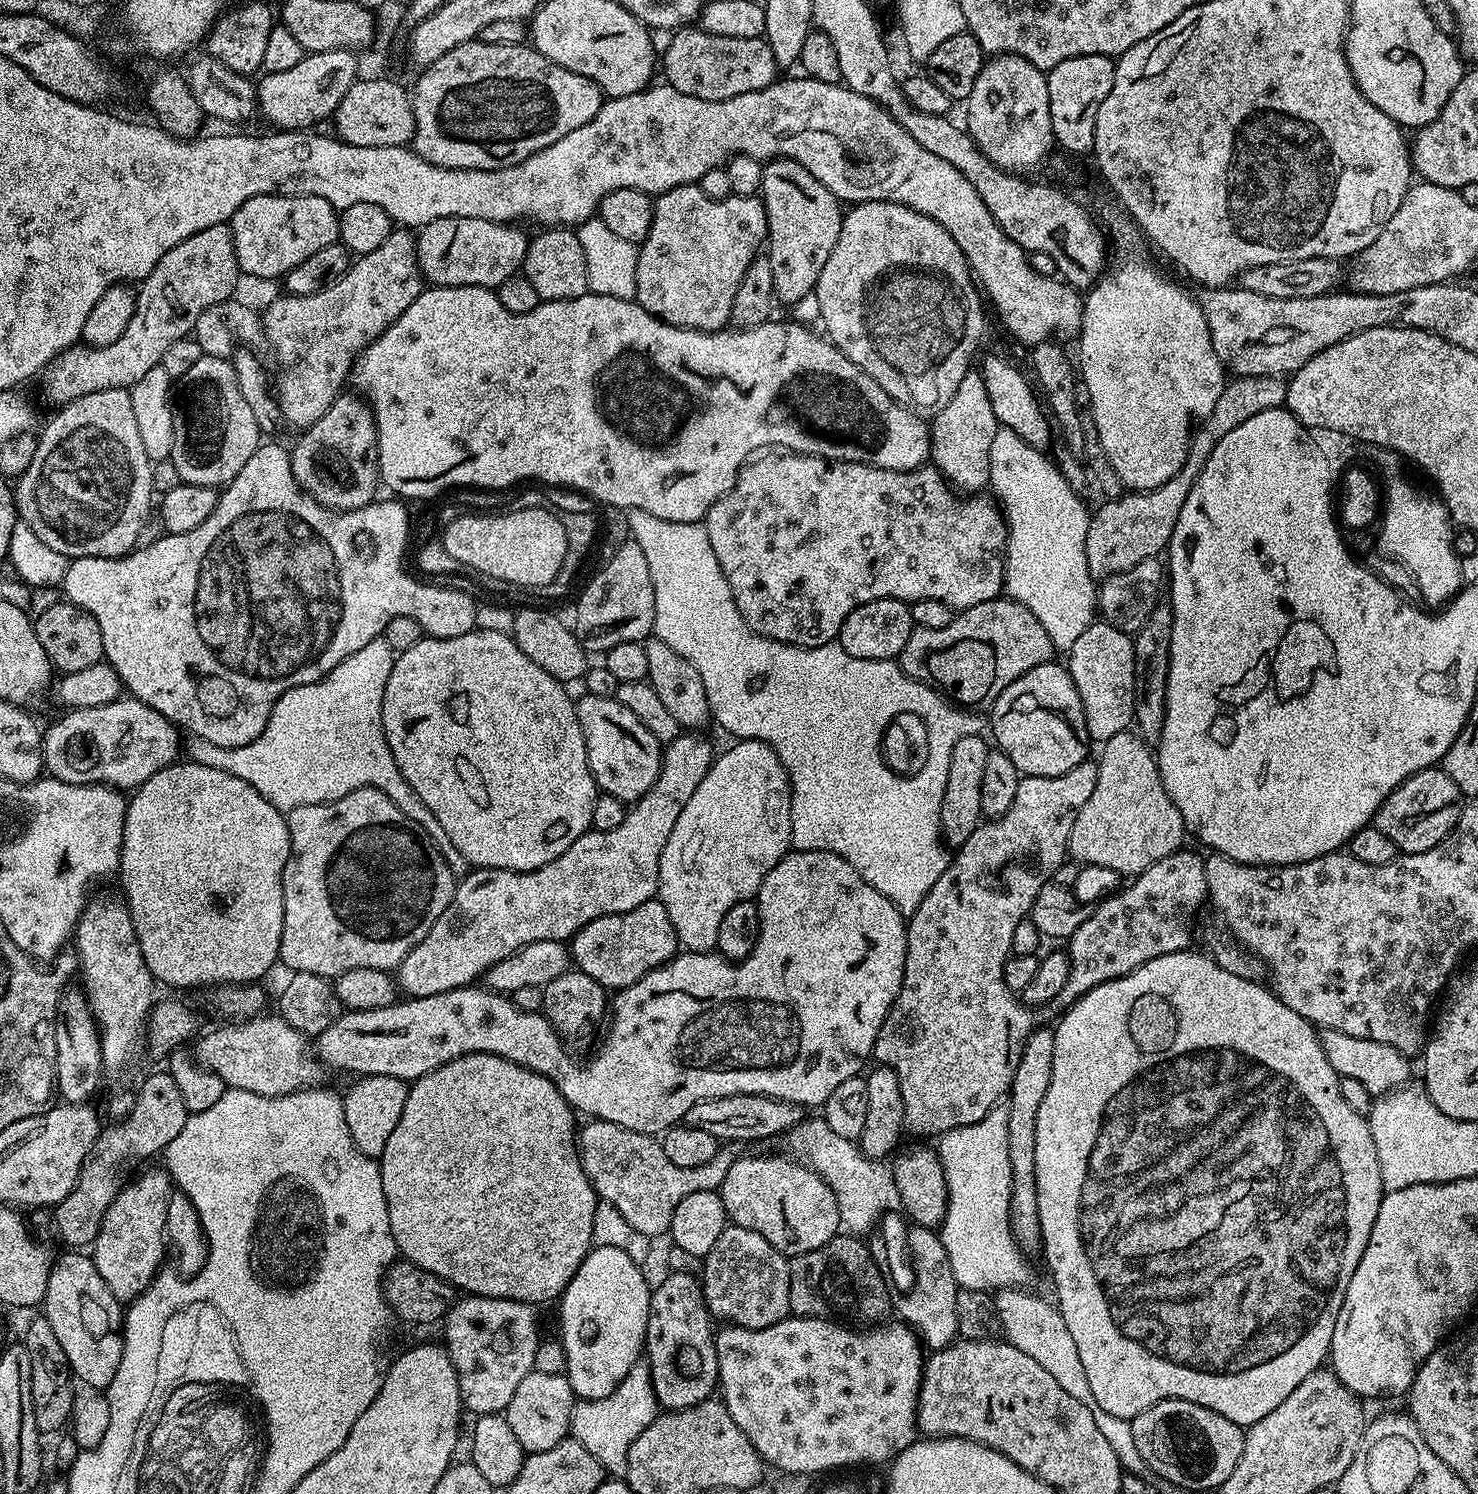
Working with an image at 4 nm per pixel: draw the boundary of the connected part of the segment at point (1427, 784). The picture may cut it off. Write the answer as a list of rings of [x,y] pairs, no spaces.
[[[1433,766],[1406,778],[1406,782],[1392,791],[1376,811],[1374,826],[1382,830],[1401,853],[1425,852],[1438,846],[1456,829],[1461,807],[1458,786],[1450,782],[1443,767]]]

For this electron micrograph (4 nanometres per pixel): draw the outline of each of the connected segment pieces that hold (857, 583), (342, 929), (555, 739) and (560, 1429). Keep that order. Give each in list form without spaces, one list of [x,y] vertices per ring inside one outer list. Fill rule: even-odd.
[[[768,454],[765,460],[753,459],[740,469],[736,484],[704,515],[703,525],[710,534],[710,550],[722,566],[722,574],[732,591],[734,602],[745,622],[758,634],[783,644],[796,644],[799,648],[813,648],[831,644],[840,635],[842,622],[858,606],[882,598],[911,602],[934,598],[946,602],[953,610],[978,606],[997,599],[1004,592],[1004,553],[1008,546],[1008,526],[997,501],[988,494],[972,494],[965,498],[957,494],[943,473],[935,466],[915,468],[913,472],[895,472],[885,468],[872,468],[868,464],[855,464],[845,460],[831,462],[820,456],[799,454]]]
[[[359,788],[346,794],[346,798],[338,798],[334,802],[298,806],[293,812],[287,813],[286,819],[290,834],[290,858],[282,874],[284,921],[279,963],[285,964],[292,972],[309,972],[329,978],[341,976],[346,970],[355,968],[377,968],[383,972],[399,969],[406,954],[410,954],[410,950],[414,950],[414,946],[418,946],[418,942],[422,942],[422,938],[430,934],[434,922],[438,922],[442,910],[450,906],[456,892],[457,877],[436,848],[436,843],[424,833],[418,822],[406,818],[406,814],[402,814],[402,810],[398,810],[398,806],[394,806],[394,802],[390,802],[390,798],[386,798],[386,794],[382,794],[382,790],[377,788]]]
[[[473,630],[458,638],[425,638],[396,656],[386,682],[386,694],[382,694],[382,726],[386,742],[394,754],[394,762],[402,778],[410,782],[414,794],[418,794],[426,810],[438,818],[442,830],[446,830],[450,842],[454,842],[469,865],[476,868],[505,868],[511,872],[533,872],[535,868],[554,862],[554,858],[561,856],[583,832],[592,828],[592,811],[598,789],[586,758],[586,742],[578,722],[576,700],[568,697],[564,688],[567,687],[546,674],[542,666],[534,666],[534,662],[530,662],[530,658],[518,650],[509,633],[496,633],[494,630]]]
[[[533,1370],[518,1382],[518,1390],[514,1390],[514,1398],[510,1398],[506,1409],[510,1426],[528,1454],[558,1446],[558,1442],[566,1439],[570,1432],[574,1393],[567,1375],[540,1371]]]

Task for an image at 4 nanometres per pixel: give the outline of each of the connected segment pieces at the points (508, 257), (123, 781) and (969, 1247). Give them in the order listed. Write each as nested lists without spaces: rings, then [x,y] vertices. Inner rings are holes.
[[[438,218],[438,222],[430,222],[419,229],[416,236],[416,257],[420,275],[429,285],[441,288],[478,286],[495,290],[507,276],[515,276],[521,271],[530,236],[520,228],[523,227],[486,222],[486,218]]]
[[[121,698],[114,702],[106,702],[106,706],[86,706],[85,708],[73,708],[63,713],[65,716],[61,720],[53,722],[49,728],[43,729],[44,733],[44,772],[53,780],[61,780],[67,784],[107,784],[109,788],[118,788],[121,790],[135,790],[140,787],[142,782],[146,782],[146,778],[150,778],[154,774],[158,774],[158,770],[162,770],[166,766],[177,763],[182,756],[182,740],[180,744],[181,729],[175,724],[171,724],[166,718],[162,718],[162,714],[158,714],[156,710],[150,706],[146,706],[146,702],[141,700],[133,700],[131,698]]]
[[[1001,1102],[990,1109],[986,1118],[970,1126],[950,1130],[938,1140],[938,1153],[948,1187],[948,1204],[945,1206],[944,1220],[938,1227],[938,1235],[942,1246],[946,1246],[950,1270],[954,1270],[957,1285],[970,1292],[991,1293],[993,1290],[1004,1288],[1019,1289],[1027,1285],[1027,1280],[1032,1276],[1032,1268],[1028,1265],[1029,1257],[1016,1245],[1010,1226],[1012,1171],[1006,1143],[1006,1130],[1009,1127],[1010,1110],[1007,1103]]]

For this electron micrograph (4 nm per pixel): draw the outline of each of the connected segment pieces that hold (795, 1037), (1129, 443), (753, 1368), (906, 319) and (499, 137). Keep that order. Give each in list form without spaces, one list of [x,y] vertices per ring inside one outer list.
[[[789,851],[788,855],[780,859],[778,866],[774,866],[774,870],[770,870],[766,874],[755,902],[760,911],[760,933],[754,950],[750,950],[746,959],[733,962],[715,950],[711,952],[681,951],[660,968],[650,970],[645,976],[638,978],[638,982],[634,982],[629,988],[619,989],[610,1000],[610,1019],[606,1024],[608,1033],[605,1034],[604,1041],[597,1046],[596,1053],[589,1060],[575,1060],[564,1049],[565,1041],[556,1033],[554,1026],[543,1014],[518,1010],[518,1006],[507,995],[491,991],[484,986],[455,988],[433,996],[413,996],[405,999],[405,1004],[397,1002],[390,1006],[382,1006],[378,1010],[345,1011],[326,1030],[322,1030],[320,1036],[315,1037],[314,1055],[321,1064],[329,1069],[341,1068],[344,1072],[356,1072],[357,1077],[389,1076],[411,1082],[417,1080],[419,1076],[425,1076],[438,1070],[438,1066],[442,1066],[454,1058],[462,1058],[471,1052],[494,1054],[550,1078],[550,1082],[554,1082],[554,1086],[562,1094],[562,1098],[566,1098],[566,1102],[577,1113],[585,1112],[585,1117],[614,1122],[626,1130],[634,1130],[647,1136],[663,1134],[669,1128],[681,1123],[686,1110],[690,1110],[690,1106],[694,1106],[694,1102],[702,1102],[706,1098],[754,1094],[755,1096],[769,1096],[775,1100],[785,1100],[811,1110],[815,1104],[816,1107],[824,1105],[826,1098],[830,1098],[830,1093],[841,1082],[846,1082],[846,1078],[861,1075],[860,1067],[863,1066],[864,1059],[872,1056],[872,1047],[878,1038],[878,1030],[882,1030],[882,1022],[887,1018],[893,1002],[896,1001],[896,996],[900,993],[900,987],[902,987],[906,950],[908,949],[906,920],[896,909],[894,902],[890,902],[890,898],[878,894],[878,890],[874,890],[874,886],[870,886],[870,882],[866,882],[858,874],[858,870],[854,870],[854,866],[850,866],[850,862],[846,862],[846,858],[833,852]]]
[[[1115,211],[1106,213],[1102,219],[1110,241],[1110,263],[1083,297],[1078,372],[1089,391],[1094,426],[1106,458],[1110,458],[1110,466],[1114,466],[1114,474],[1118,474],[1125,489],[1149,492],[1174,478],[1182,462],[1186,462],[1194,422],[1203,420],[1214,410],[1214,402],[1218,402],[1218,394],[1222,394],[1226,383],[1226,369],[1218,354],[1214,354],[1214,342],[1210,342],[1210,330],[1199,299],[1170,277],[1163,276],[1144,257],[1146,240],[1140,229],[1123,211]]]
[[[792,1316],[786,1320],[774,1322],[774,1326],[765,1328],[743,1328],[737,1324],[729,1324],[721,1327],[715,1333],[716,1357],[718,1358],[718,1392],[724,1405],[730,1410],[730,1418],[738,1422],[738,1426],[750,1438],[750,1442],[758,1450],[758,1454],[764,1459],[765,1465],[772,1464],[781,1473],[785,1472],[832,1472],[835,1468],[848,1468],[851,1464],[880,1464],[891,1462],[899,1456],[902,1450],[906,1450],[918,1439],[918,1425],[916,1422],[916,1407],[918,1406],[918,1394],[920,1393],[920,1379],[924,1373],[925,1349],[922,1341],[913,1328],[909,1328],[903,1322],[896,1324],[881,1323],[872,1326],[869,1332],[851,1332],[840,1324],[835,1324],[835,1319],[821,1318],[819,1316]]]
[[[885,200],[851,205],[814,291],[830,343],[906,408],[920,414],[935,413],[950,402],[958,382],[973,367],[972,355],[984,332],[981,289],[958,242],[934,218],[926,218],[910,206]]]
[[[477,38],[465,44],[454,46],[454,50],[450,50],[450,54],[442,54],[442,58],[438,58],[438,62],[427,65],[421,72],[424,73],[417,78],[416,89],[413,87],[410,92],[412,109],[414,110],[414,134],[410,147],[426,162],[443,168],[498,170],[506,166],[514,166],[518,162],[530,158],[538,150],[546,150],[546,146],[558,142],[558,138],[566,138],[566,134],[570,134],[570,130],[578,130],[578,126],[586,126],[586,122],[590,122],[590,118],[594,118],[598,114],[600,105],[606,99],[604,93],[600,91],[600,87],[593,80],[582,74],[574,74],[570,70],[550,62],[541,52],[537,52],[527,43],[488,44],[485,40]]]

